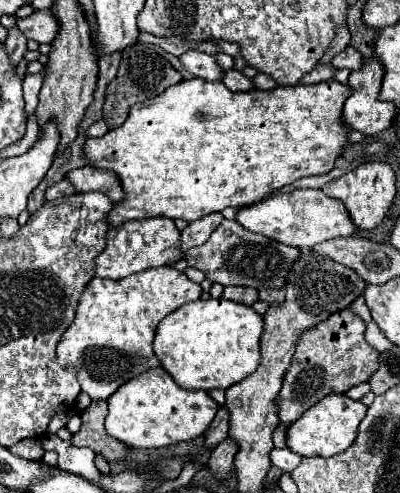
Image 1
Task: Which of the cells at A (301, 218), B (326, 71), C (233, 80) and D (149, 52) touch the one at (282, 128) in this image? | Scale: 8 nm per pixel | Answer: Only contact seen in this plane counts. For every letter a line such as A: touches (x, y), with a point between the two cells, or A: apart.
A: touches (254, 203)
B: touches (316, 83)
C: touches (235, 91)
D: touches (144, 101)

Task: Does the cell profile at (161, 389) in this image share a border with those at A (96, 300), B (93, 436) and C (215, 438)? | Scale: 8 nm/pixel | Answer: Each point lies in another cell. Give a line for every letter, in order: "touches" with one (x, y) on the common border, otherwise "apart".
A: touches (131, 379)
B: touches (108, 433)
C: touches (211, 421)

